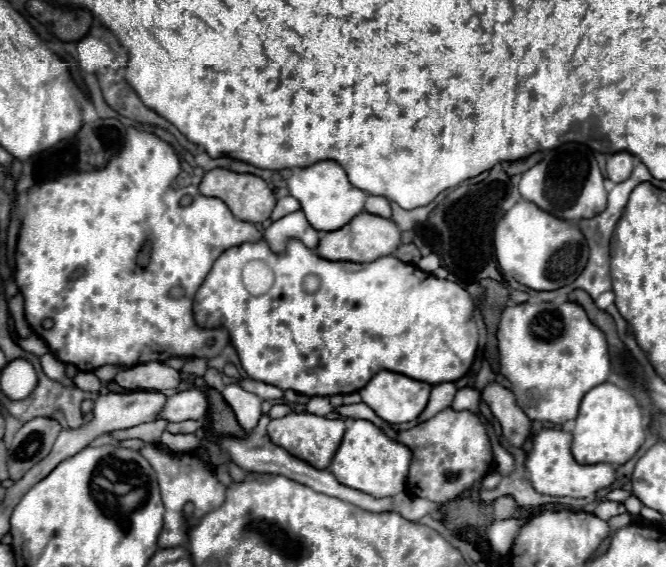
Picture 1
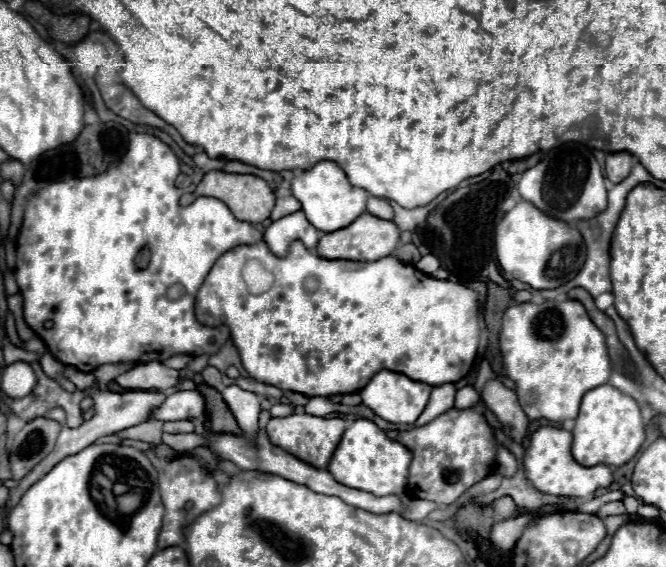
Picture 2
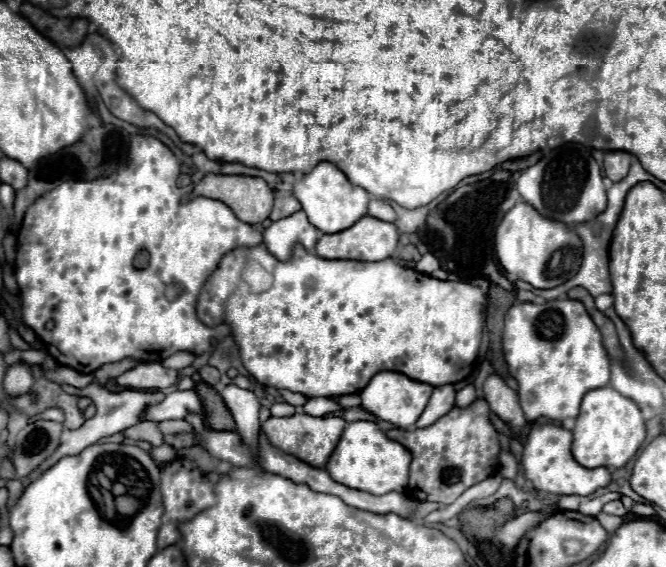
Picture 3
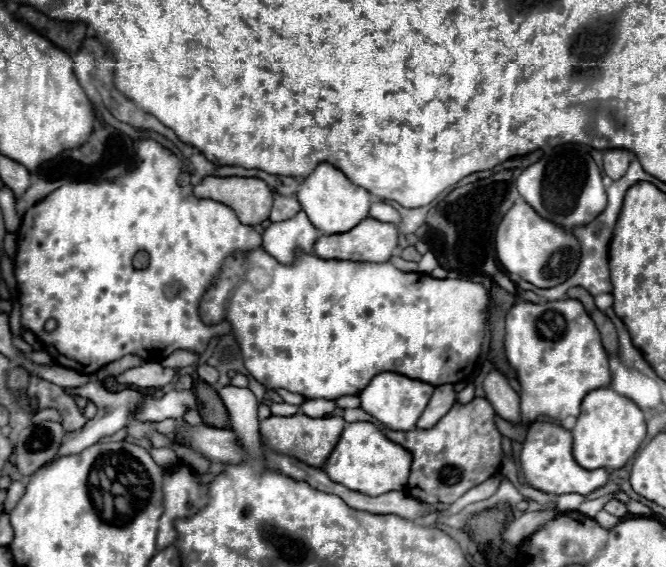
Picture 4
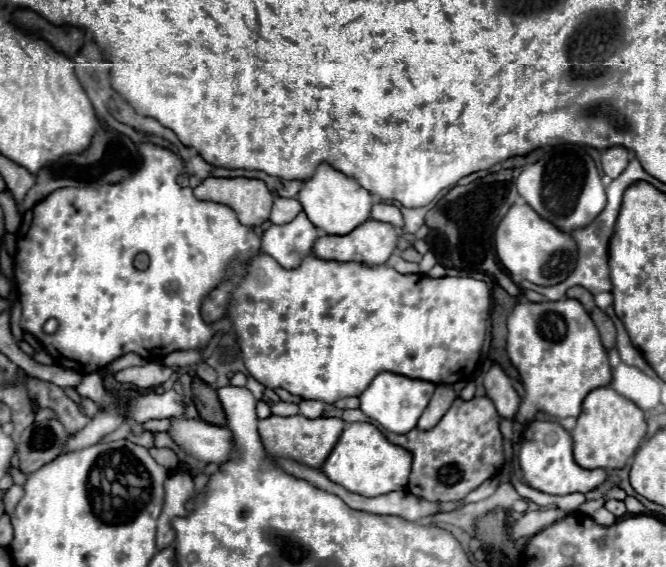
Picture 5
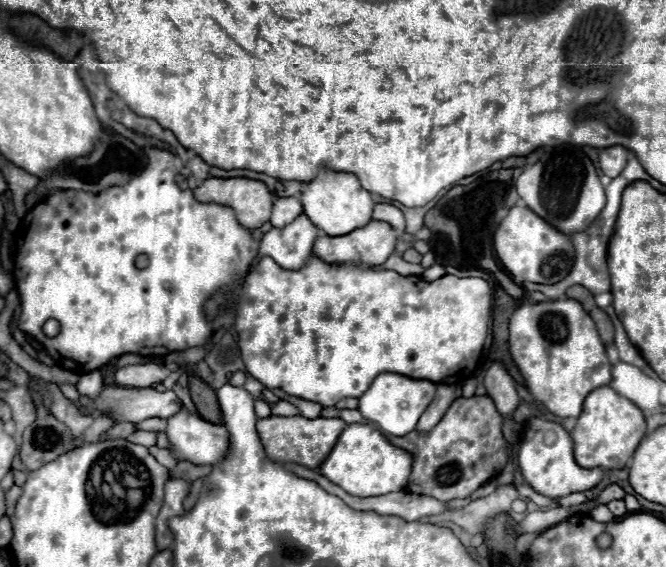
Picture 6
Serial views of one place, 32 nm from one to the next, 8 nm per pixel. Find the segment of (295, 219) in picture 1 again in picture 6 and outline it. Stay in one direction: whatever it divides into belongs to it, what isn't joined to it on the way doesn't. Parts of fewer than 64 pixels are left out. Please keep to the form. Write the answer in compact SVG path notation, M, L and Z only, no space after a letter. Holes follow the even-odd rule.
M300 214L292 224L284 228L272 228L260 240L260 250L254 262L264 256L274 258L286 270L300 270L312 256L312 244L320 236L320 230Z

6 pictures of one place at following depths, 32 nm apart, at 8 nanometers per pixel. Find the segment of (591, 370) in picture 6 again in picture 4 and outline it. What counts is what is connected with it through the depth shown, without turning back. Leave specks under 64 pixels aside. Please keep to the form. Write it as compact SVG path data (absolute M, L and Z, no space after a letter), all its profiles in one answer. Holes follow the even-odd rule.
M556 300L546 304L532 304L532 302L518 302L506 316L506 356L510 366L516 370L522 394L520 394L520 410L524 422L534 422L536 416L546 414L552 418L566 418L578 416L582 398L596 390L610 384L610 368L608 368L608 354L600 342L600 332L596 330L594 322L590 320L588 312L578 304L578 300Z

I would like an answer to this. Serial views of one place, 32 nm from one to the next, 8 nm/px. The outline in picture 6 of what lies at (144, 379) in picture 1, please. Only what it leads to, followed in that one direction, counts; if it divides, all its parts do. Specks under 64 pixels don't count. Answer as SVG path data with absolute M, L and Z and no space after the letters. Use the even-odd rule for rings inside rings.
M130 364L116 370L114 380L120 386L152 386L164 382L170 370L162 364Z

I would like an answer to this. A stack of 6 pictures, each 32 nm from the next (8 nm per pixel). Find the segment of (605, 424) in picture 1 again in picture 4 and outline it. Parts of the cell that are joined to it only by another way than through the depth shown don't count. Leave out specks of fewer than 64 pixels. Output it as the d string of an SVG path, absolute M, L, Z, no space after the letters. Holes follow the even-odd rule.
M598 388L586 394L582 400L582 410L576 426L572 428L574 436L574 458L580 466L594 468L622 468L640 448L646 436L646 422L642 410L628 398L620 396L612 388Z

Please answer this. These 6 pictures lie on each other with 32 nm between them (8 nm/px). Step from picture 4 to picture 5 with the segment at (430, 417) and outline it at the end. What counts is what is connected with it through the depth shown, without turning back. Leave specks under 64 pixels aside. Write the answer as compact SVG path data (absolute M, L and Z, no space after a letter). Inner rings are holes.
M440 384L426 408L426 412L420 416L418 420L418 430L430 430L434 428L434 424L438 424L438 420L448 412L448 408L452 406L452 402L456 400L456 392L450 384Z

